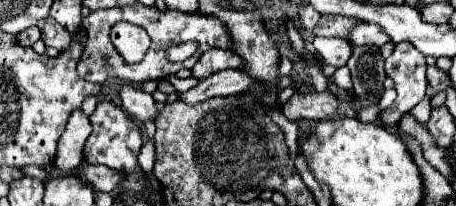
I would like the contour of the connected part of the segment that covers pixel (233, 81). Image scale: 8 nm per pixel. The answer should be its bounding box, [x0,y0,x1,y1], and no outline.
[179,70,257,104]

